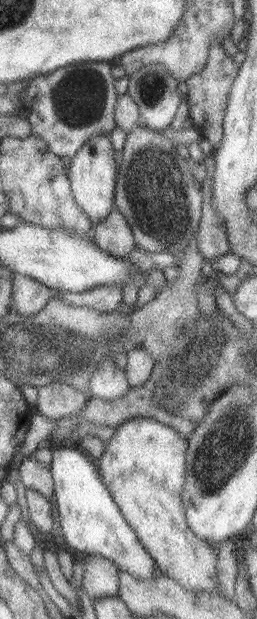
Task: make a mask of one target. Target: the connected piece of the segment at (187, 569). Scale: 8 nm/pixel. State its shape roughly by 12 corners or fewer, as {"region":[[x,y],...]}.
{"region":[[119,424],[94,461],[161,574],[216,593],[218,547],[187,529],[187,442]]}

